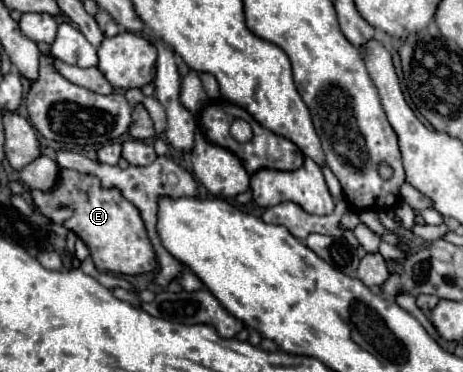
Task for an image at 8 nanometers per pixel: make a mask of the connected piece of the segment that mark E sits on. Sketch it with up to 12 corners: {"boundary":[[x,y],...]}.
{"boundary":[[60,171],[36,209],[72,229],[98,271],[156,271],[140,211]]}

